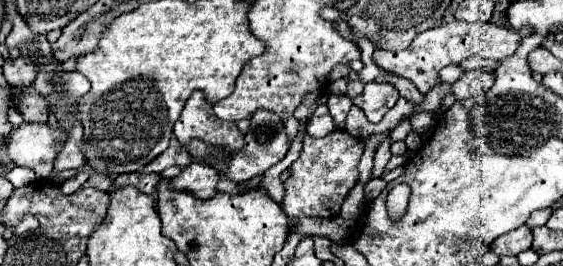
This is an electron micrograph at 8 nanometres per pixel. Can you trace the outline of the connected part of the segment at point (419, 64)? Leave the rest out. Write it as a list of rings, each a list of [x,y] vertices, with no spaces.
[[[453,19],[451,23],[447,23],[443,27],[433,27],[433,29],[419,33],[405,51],[381,51],[381,49],[377,51],[375,49],[373,61],[383,69],[413,81],[421,93],[427,93],[433,85],[439,83],[439,69],[443,69],[447,65],[457,65],[463,59],[473,57],[473,55],[481,55],[481,57],[495,59],[495,61],[501,61],[501,59],[513,55],[513,51],[517,49],[517,43],[519,43],[521,35],[525,35],[525,31],[529,31],[529,29],[513,31],[513,29],[497,25],[497,23],[463,23],[463,21]]]

